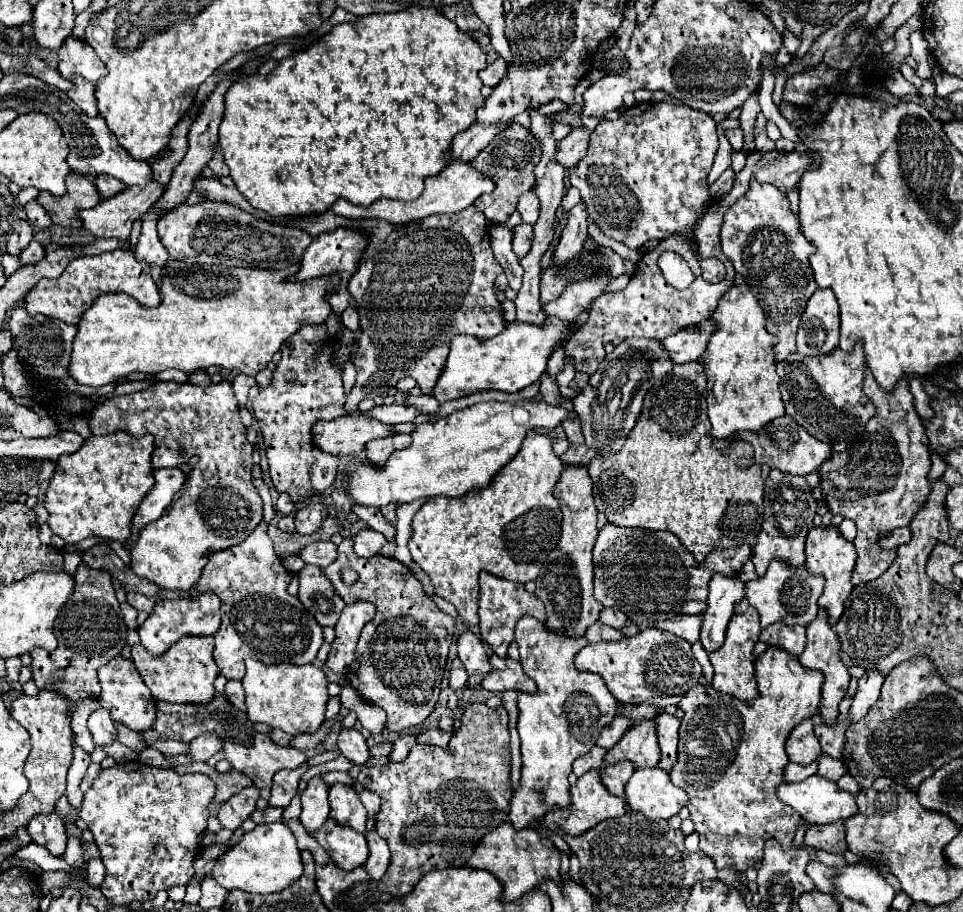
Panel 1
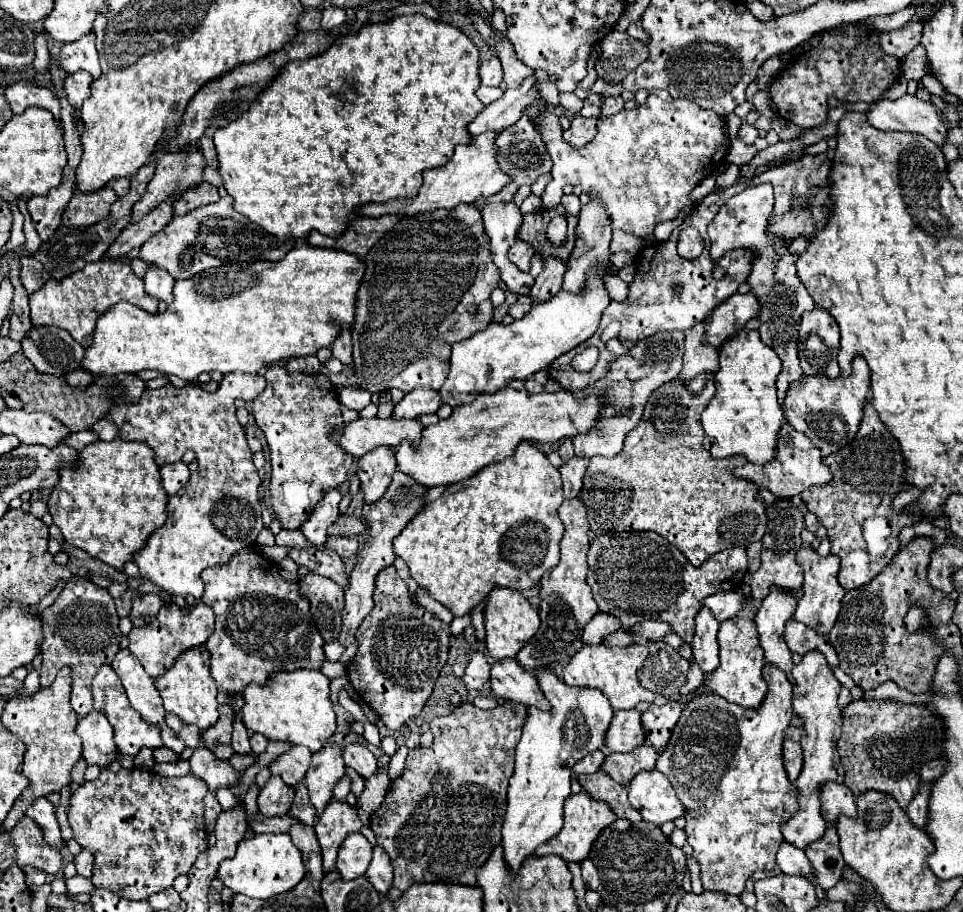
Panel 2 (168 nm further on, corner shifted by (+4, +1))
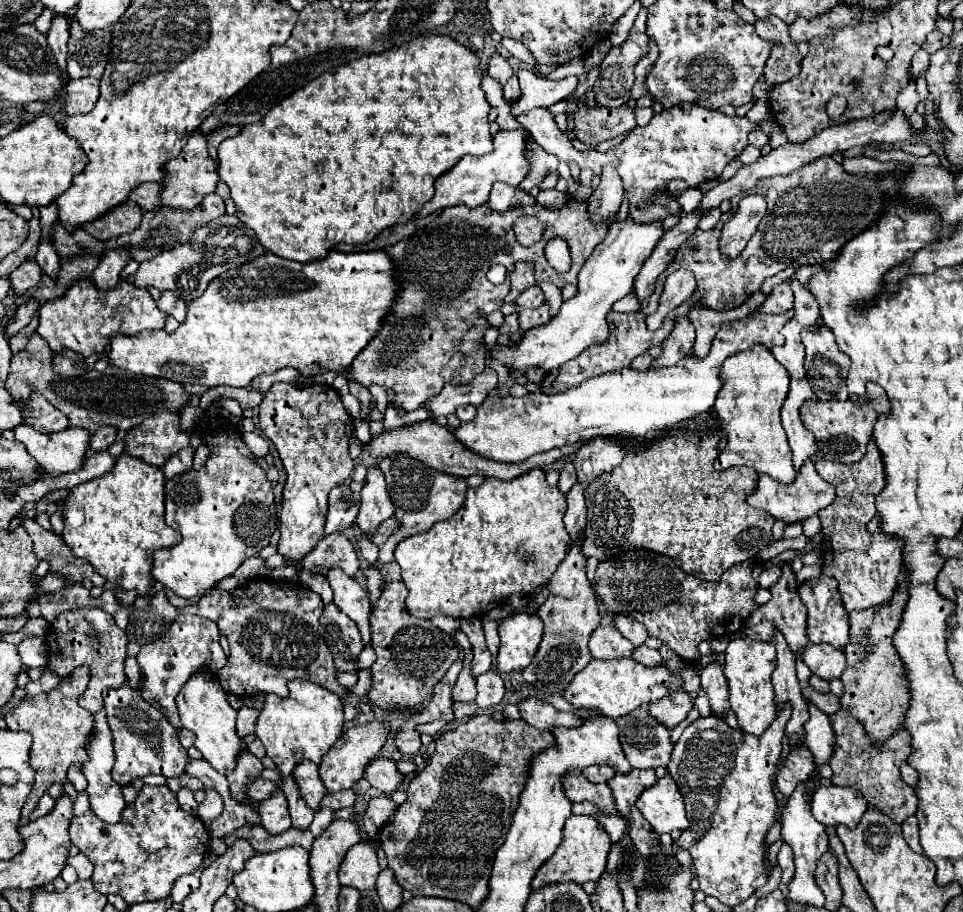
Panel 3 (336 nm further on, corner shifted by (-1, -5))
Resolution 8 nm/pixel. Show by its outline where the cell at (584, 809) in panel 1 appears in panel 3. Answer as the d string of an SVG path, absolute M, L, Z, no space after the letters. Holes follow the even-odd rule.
M570 816L564 826L564 838L554 852L554 856L540 868L536 878L532 880L532 890L538 890L548 884L558 884L558 882L576 882L584 884L588 880L598 880L604 872L604 864L610 852L610 840L604 830L600 830L598 822L590 816Z

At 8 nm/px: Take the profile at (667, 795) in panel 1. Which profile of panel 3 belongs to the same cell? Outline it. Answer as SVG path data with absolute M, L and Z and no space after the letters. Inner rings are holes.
M662 776L654 786L642 792L636 802L640 814L652 824L654 832L672 832L672 830L686 830L688 818L684 812L682 794L672 780L672 776Z

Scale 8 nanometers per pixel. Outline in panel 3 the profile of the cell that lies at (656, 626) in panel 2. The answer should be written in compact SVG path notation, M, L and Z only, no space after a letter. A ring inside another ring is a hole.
M614 616L614 628L616 628L620 634L624 634L634 646L642 646L642 644L646 642L646 638L648 638L646 628L644 628L640 622L630 620L630 618L626 618L626 616Z

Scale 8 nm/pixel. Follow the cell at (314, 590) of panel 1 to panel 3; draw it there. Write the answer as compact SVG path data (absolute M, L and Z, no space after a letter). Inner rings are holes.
M336 604L324 606L320 618L320 634L332 652L338 672L358 672L358 656L364 648L362 636L352 620L340 612Z

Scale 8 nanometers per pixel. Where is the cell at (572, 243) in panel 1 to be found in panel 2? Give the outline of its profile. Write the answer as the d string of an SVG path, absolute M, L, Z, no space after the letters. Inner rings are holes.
M547 256L543 264L543 272L535 278L535 286L531 288L531 298L535 304L549 300L561 290L563 274L567 270L567 262L563 262L559 256Z

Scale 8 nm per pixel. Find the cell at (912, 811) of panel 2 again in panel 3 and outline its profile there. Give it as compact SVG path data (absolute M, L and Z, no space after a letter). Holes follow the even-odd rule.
M910 816L904 824L902 824L902 836L906 840L906 844L916 852L920 854L922 852L922 846L918 842L918 820L914 816Z

